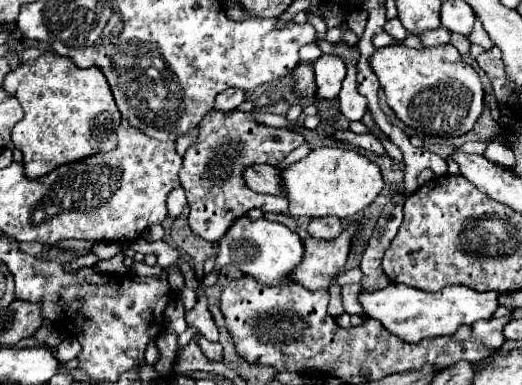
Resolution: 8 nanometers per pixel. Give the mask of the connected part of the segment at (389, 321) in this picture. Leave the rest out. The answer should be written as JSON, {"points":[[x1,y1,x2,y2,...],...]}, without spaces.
{"points":[[388,284,382,290,358,294,358,302,364,316,378,320,388,332,396,334,404,342,420,342,424,338,452,334,462,324,474,324,476,320,492,318,498,306,498,292,474,292,468,286,446,286,440,292,424,292,404,284]]}

